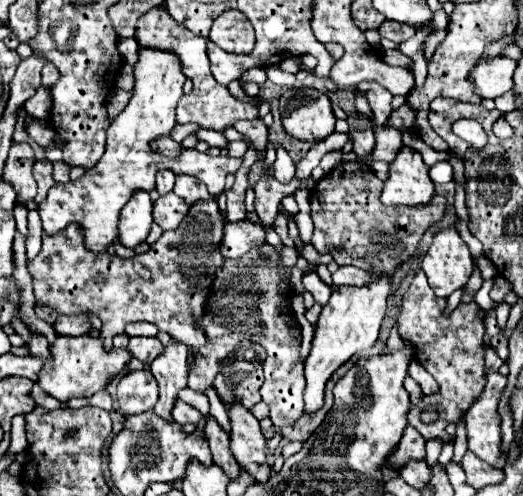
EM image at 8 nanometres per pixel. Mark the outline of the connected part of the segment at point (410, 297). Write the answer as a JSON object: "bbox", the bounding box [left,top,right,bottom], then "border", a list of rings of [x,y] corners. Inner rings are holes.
{"bbox":[398,270,486,444],"border":[[[422,270],[416,272],[414,282],[410,284],[408,292],[404,294],[404,304],[398,314],[398,334],[414,344],[414,352],[418,362],[426,368],[426,372],[440,384],[440,390],[436,396],[422,394],[422,400],[410,408],[408,422],[412,428],[416,428],[422,438],[428,440],[440,440],[442,444],[454,442],[456,436],[450,436],[444,432],[446,424],[458,424],[460,418],[464,418],[466,410],[478,400],[478,394],[486,386],[486,374],[484,374],[484,348],[482,348],[482,336],[484,336],[484,324],[476,314],[476,304],[460,304],[448,318],[444,318],[446,300],[434,296],[432,288],[426,282],[426,276]],[[428,406],[436,406],[440,418],[434,424],[422,424],[420,412]]]}

